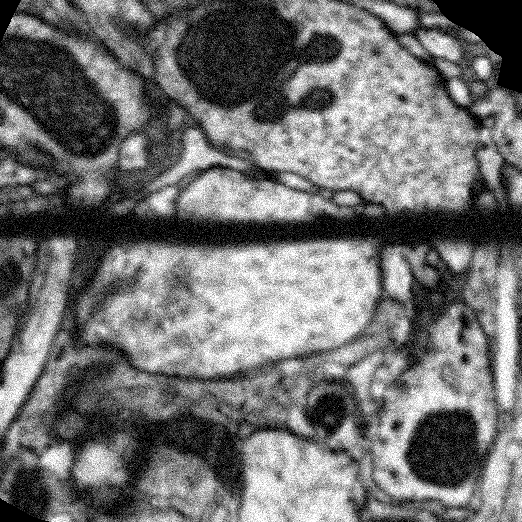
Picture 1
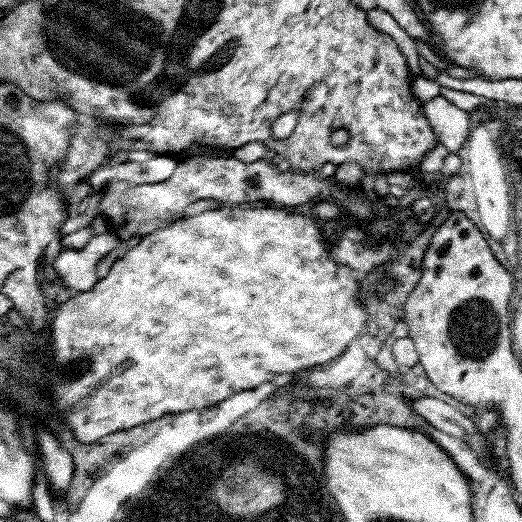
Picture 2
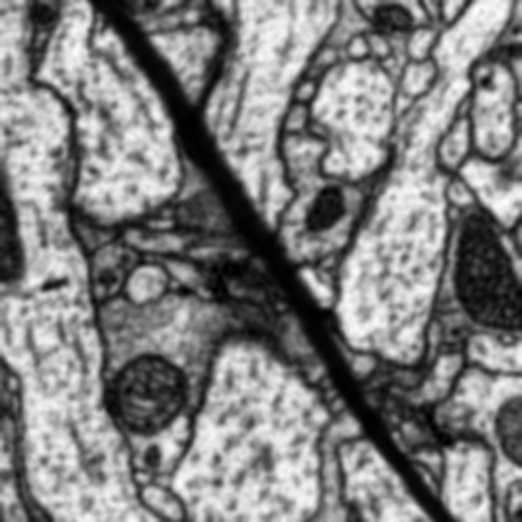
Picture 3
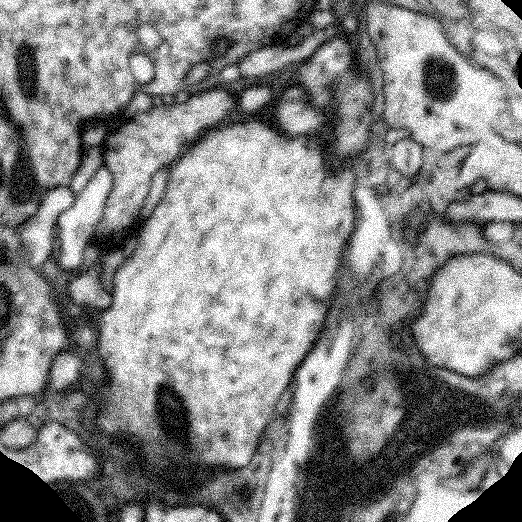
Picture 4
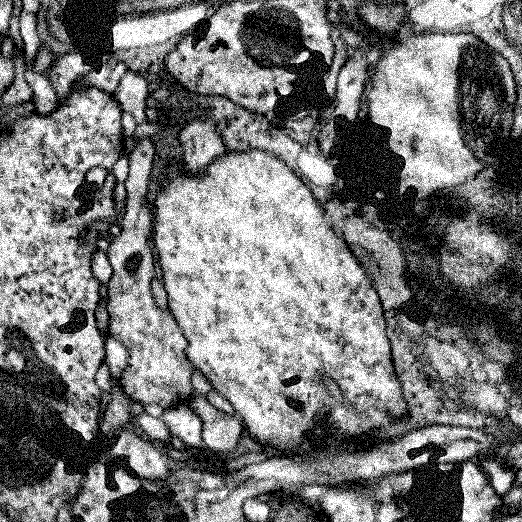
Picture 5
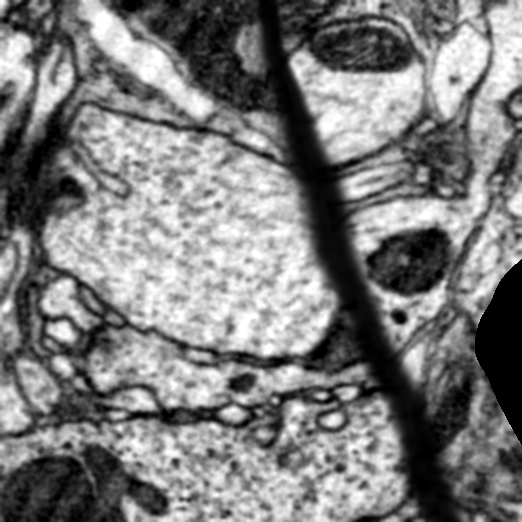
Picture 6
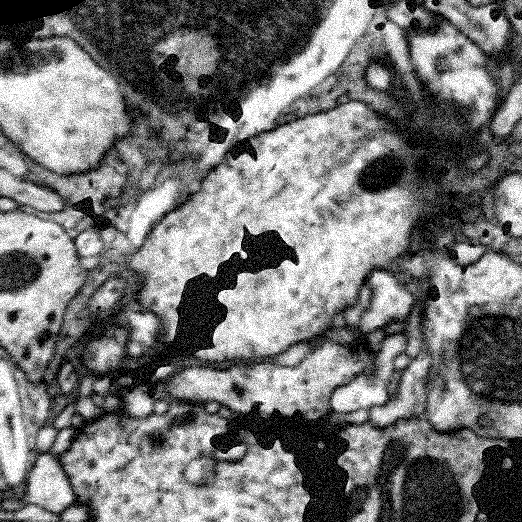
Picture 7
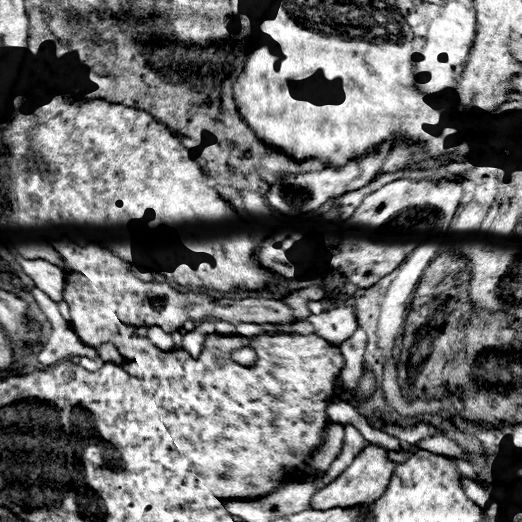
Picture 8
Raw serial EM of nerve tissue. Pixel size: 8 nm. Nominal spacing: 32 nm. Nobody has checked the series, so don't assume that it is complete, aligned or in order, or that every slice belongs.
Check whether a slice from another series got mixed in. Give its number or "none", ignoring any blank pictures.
3

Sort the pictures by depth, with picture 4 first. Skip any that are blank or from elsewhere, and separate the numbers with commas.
4, 7, 2, 6, 5, 8, 1

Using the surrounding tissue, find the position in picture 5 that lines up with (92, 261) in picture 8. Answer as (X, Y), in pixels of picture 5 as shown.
(169, 343)

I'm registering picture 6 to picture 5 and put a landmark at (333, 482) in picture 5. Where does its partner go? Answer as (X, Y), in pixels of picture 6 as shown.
(12, 184)

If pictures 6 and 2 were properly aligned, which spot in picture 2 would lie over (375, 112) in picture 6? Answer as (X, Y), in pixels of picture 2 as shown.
(430, 481)

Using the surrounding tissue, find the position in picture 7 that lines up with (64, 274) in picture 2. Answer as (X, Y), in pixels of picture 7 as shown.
(402, 288)

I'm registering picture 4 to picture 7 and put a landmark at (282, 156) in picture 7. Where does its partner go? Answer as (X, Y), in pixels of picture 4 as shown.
(260, 359)

